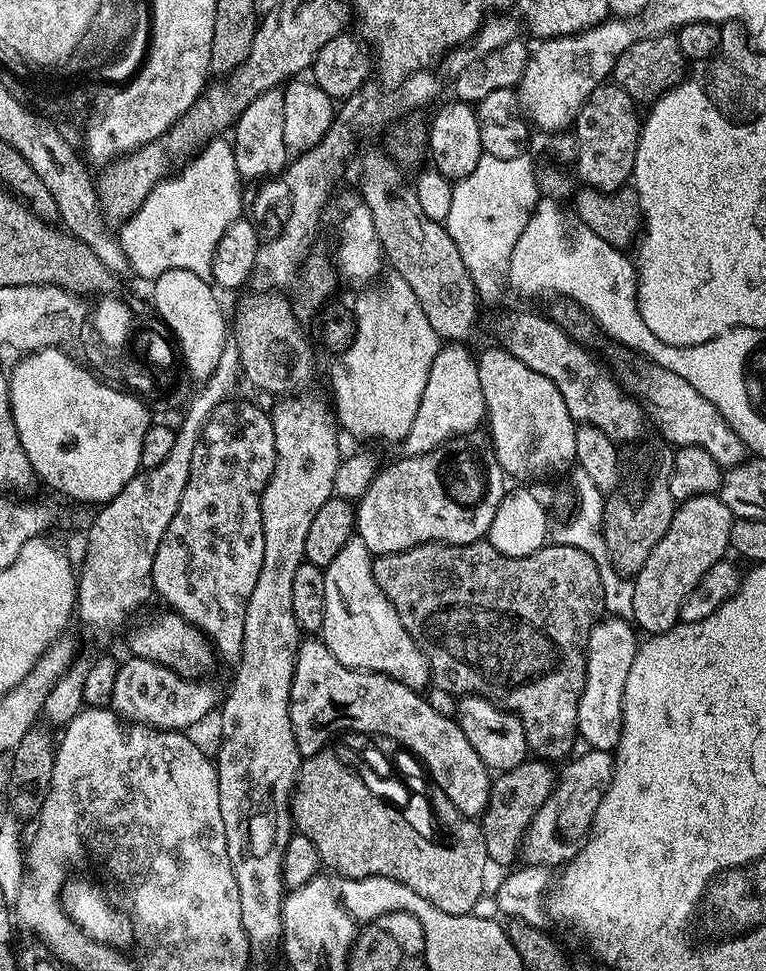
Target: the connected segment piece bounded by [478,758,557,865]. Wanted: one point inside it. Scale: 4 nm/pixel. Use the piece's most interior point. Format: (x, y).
(517, 795)

